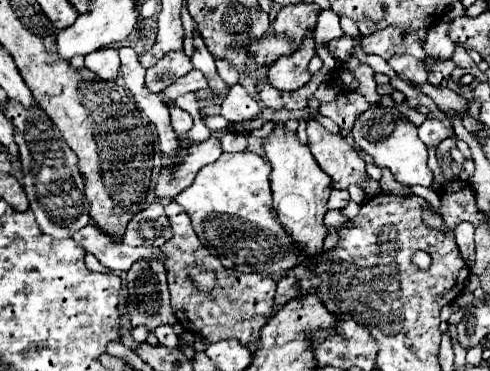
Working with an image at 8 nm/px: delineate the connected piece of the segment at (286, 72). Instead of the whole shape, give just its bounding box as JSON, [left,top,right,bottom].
[268,30,316,90]

